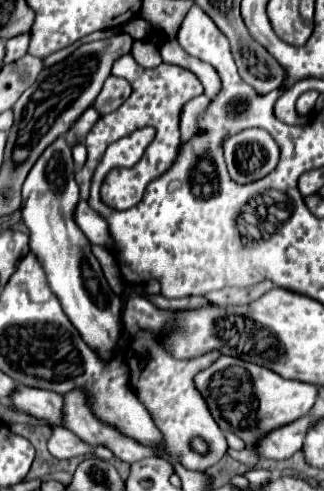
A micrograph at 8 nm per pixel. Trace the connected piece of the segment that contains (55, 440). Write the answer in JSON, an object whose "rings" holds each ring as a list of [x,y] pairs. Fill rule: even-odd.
{"rings":[[[55,428],[53,436],[47,442],[47,448],[55,458],[73,458],[73,456],[89,456],[89,454],[97,454],[99,458],[113,456],[113,452],[107,446],[89,446],[77,436],[73,436],[73,432],[69,432],[67,428]]]}

